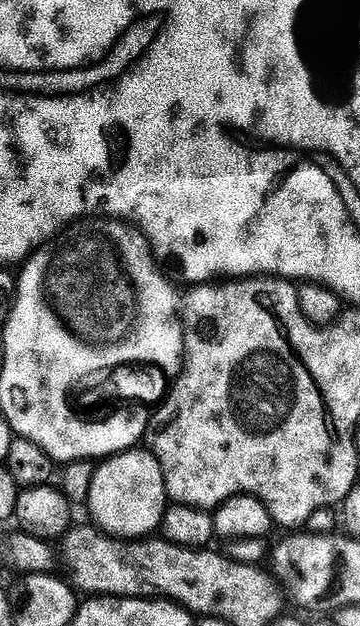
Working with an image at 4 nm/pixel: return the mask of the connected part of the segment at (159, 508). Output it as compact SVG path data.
M131 449L121 455L111 455L97 464L92 477L88 500L90 515L105 534L123 541L150 537L161 528L162 515L168 506L164 473L146 449Z

